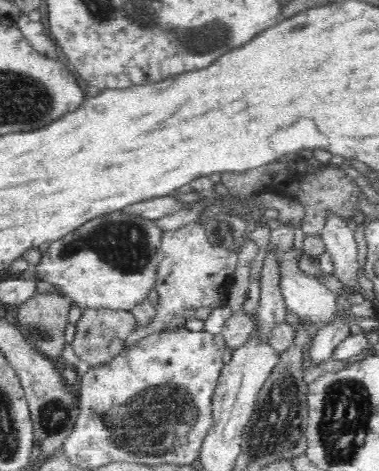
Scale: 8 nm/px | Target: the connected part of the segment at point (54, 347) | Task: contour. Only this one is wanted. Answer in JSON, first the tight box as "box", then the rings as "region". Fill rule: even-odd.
{"box":[19,293,72,360],"region":[[[35,293],[31,299],[19,306],[19,331],[36,351],[53,360],[63,353],[66,344],[65,326],[68,324],[72,307],[72,301],[67,296],[59,293]]]}

